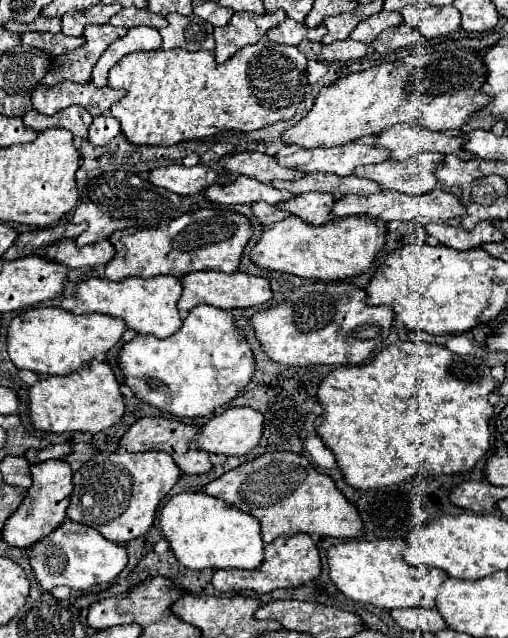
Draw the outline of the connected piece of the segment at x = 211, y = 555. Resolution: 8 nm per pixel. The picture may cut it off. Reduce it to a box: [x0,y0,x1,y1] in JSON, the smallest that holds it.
[160,491,264,571]

